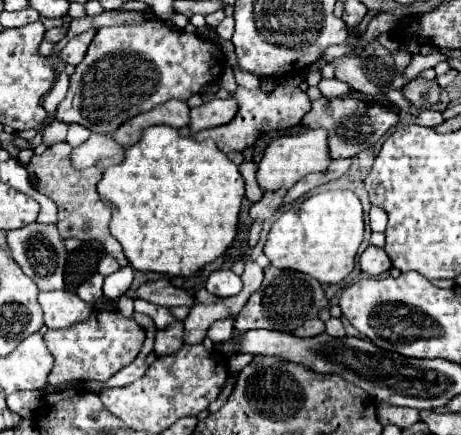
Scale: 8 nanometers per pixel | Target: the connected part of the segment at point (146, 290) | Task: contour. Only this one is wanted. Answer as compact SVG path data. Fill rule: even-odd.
M159 278L159 280L153 280L153 282L145 282L141 284L137 290L135 290L135 296L141 298L141 300L147 300L147 302L153 302L157 306L181 306L181 304L195 304L193 296L189 296L185 290L181 288L175 288L171 286L167 280Z

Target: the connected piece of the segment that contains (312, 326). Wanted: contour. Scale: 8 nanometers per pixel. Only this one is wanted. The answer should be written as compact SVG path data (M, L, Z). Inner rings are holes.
M313 318L313 320L305 320L305 324L301 328L295 330L297 336L317 336L317 334L323 334L325 332L325 324L319 320L319 318Z

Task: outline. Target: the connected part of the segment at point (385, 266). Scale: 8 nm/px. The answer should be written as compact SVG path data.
M369 246L361 258L361 270L369 276L379 276L379 274L385 274L389 268L391 268L391 260L387 256L387 252L383 248L377 248L377 246Z

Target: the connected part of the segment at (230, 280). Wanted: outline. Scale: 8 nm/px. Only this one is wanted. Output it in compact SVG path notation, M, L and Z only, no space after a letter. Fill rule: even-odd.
M215 270L209 274L205 288L219 298L235 296L241 292L241 278L231 270Z

